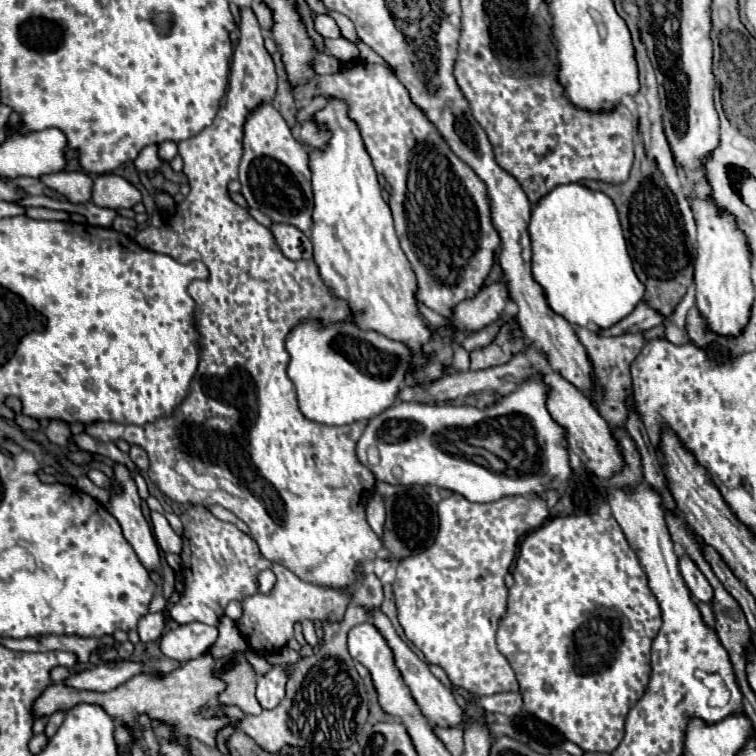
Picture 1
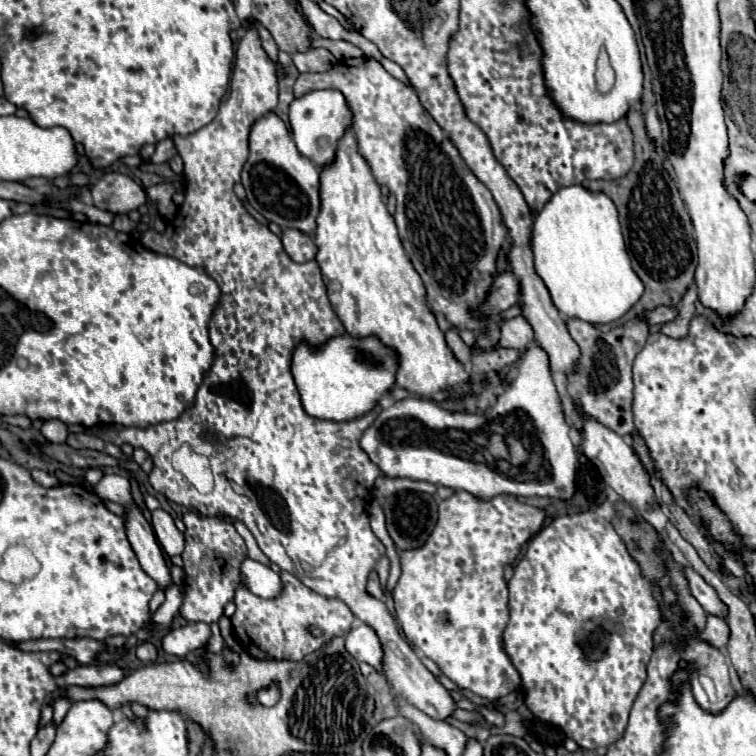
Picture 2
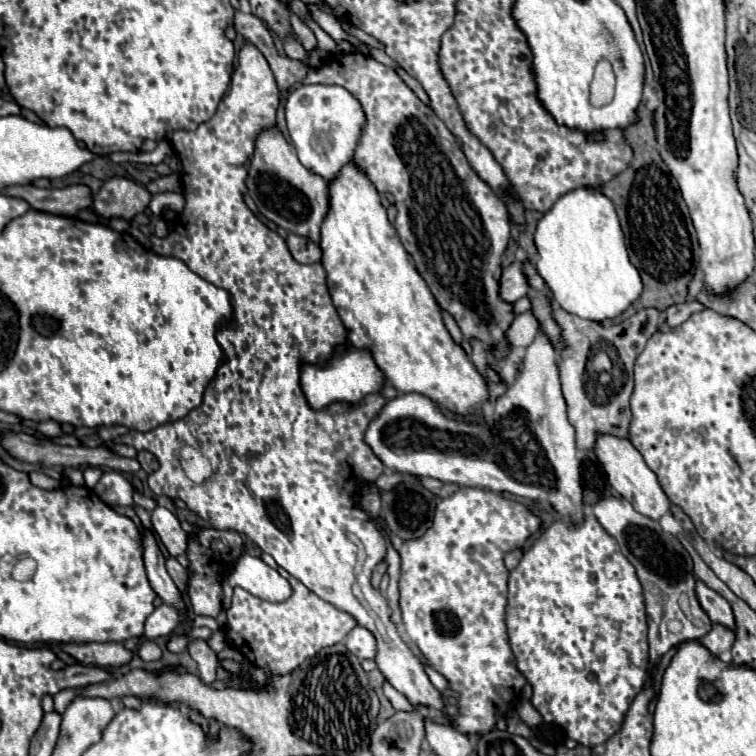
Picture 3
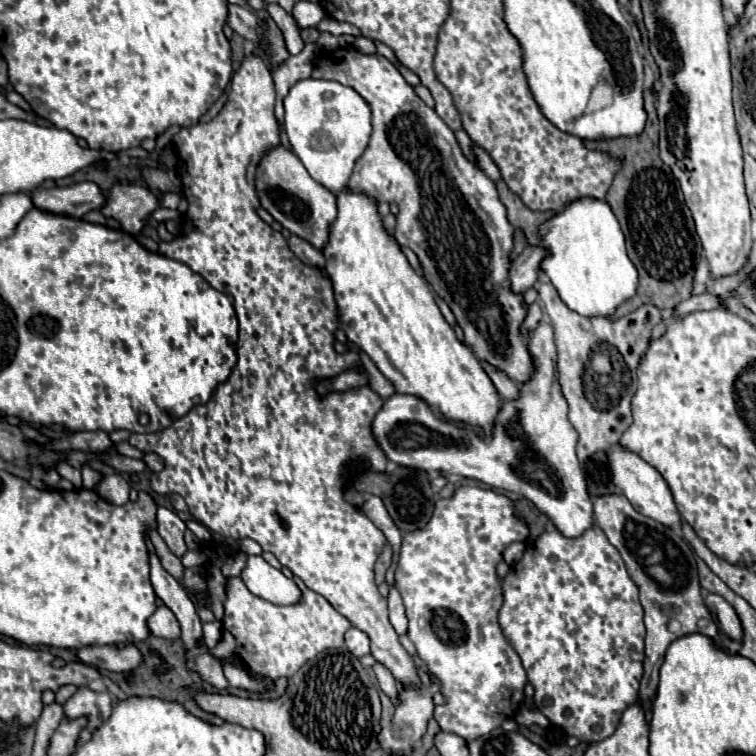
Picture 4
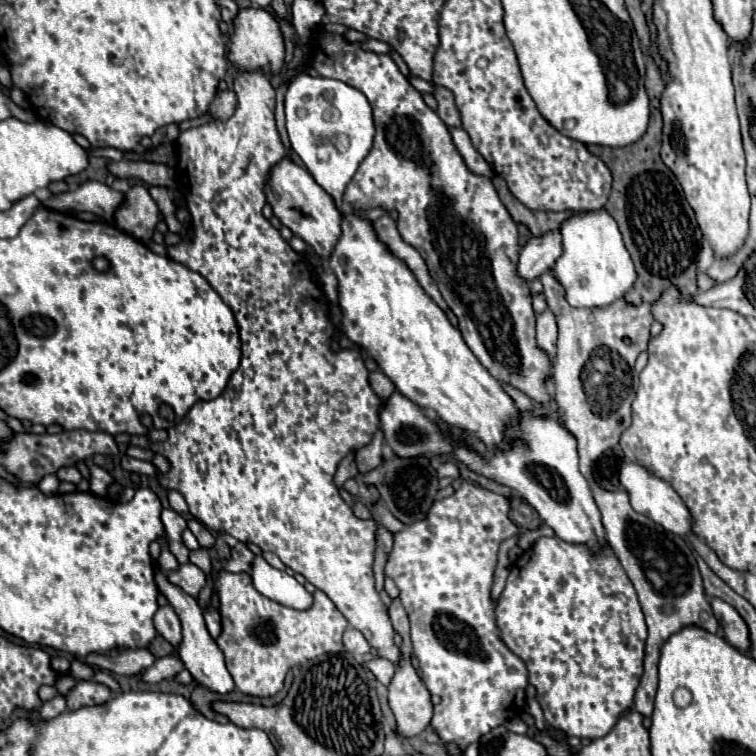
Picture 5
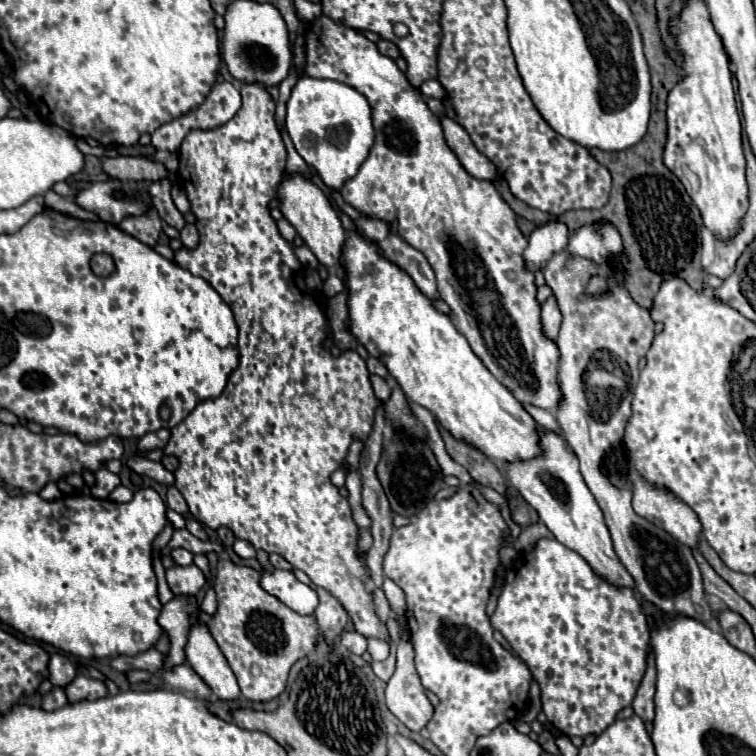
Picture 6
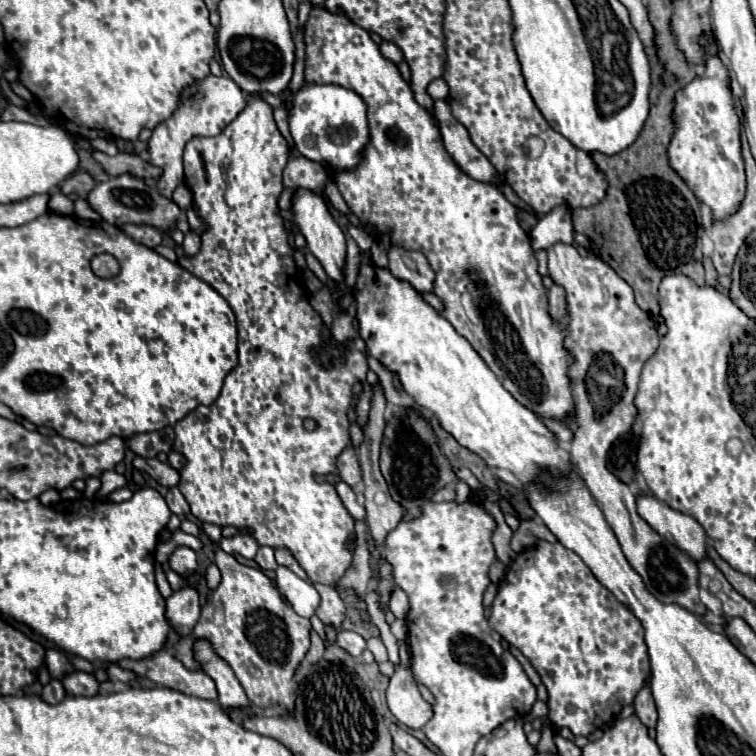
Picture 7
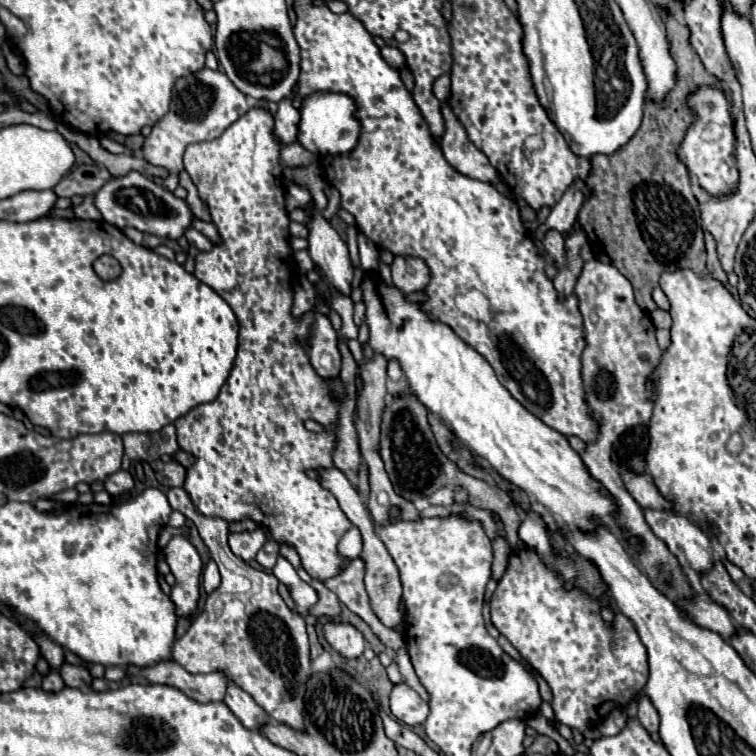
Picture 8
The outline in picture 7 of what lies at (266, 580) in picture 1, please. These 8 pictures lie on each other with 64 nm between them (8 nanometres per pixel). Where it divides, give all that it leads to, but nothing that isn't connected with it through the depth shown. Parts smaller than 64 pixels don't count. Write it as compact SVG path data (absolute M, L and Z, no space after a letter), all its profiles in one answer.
M278 566L276 570L276 588L278 592L292 604L304 604L306 600L310 600L316 592L314 592L314 586L304 582L302 578L298 578L294 572L290 572L288 568L284 566Z

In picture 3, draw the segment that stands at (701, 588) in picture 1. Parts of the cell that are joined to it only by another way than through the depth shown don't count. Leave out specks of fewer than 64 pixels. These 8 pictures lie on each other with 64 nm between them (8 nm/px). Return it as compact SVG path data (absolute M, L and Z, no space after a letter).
M696 580L696 596L698 596L700 606L710 616L712 622L720 622L720 624L732 628L732 624L734 624L732 608L730 608L730 604L718 592L708 588L704 582Z

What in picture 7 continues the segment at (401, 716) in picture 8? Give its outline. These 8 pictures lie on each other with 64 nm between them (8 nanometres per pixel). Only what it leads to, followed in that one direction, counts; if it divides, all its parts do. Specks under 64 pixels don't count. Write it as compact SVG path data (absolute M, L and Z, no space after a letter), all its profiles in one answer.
M408 644L400 646L400 666L390 678L386 700L396 720L412 730L422 728L432 718L432 706L422 698L418 682L412 674L412 656Z

